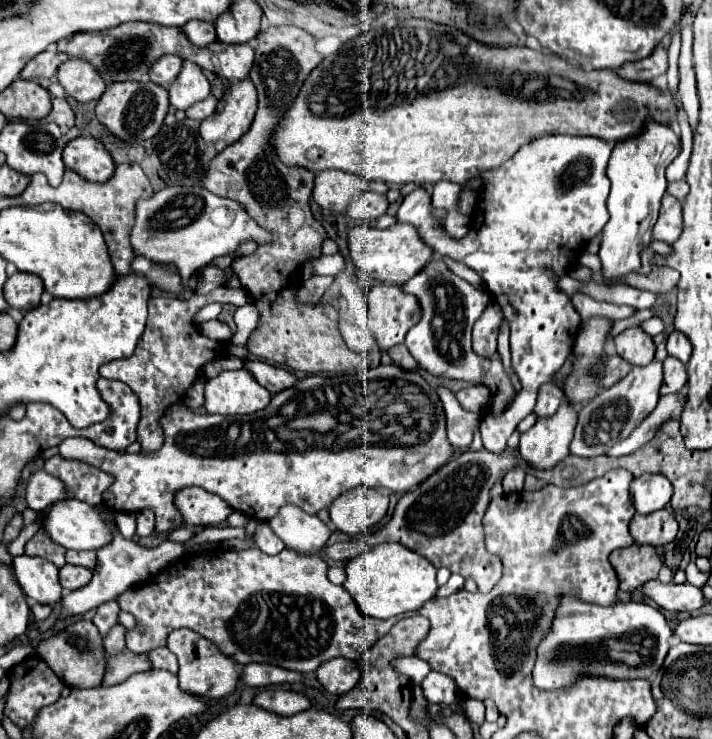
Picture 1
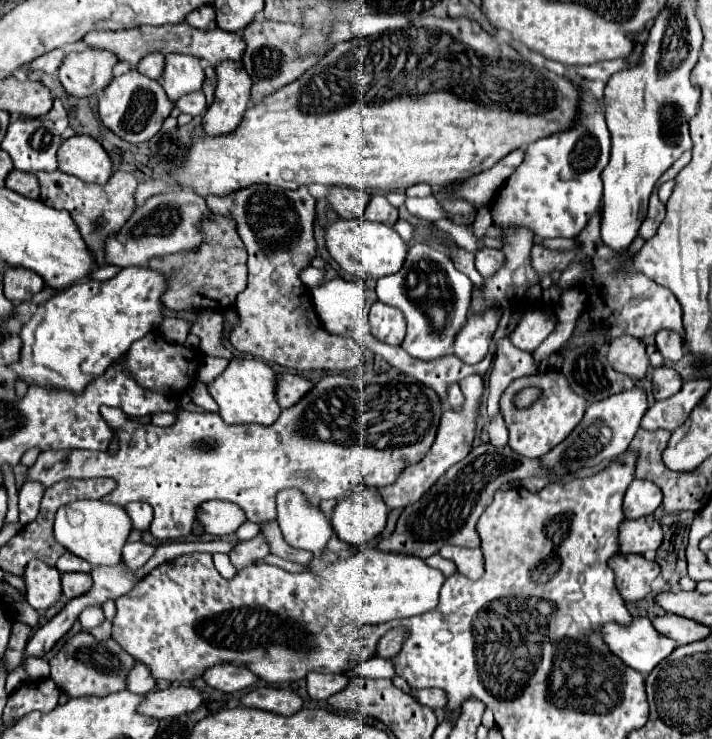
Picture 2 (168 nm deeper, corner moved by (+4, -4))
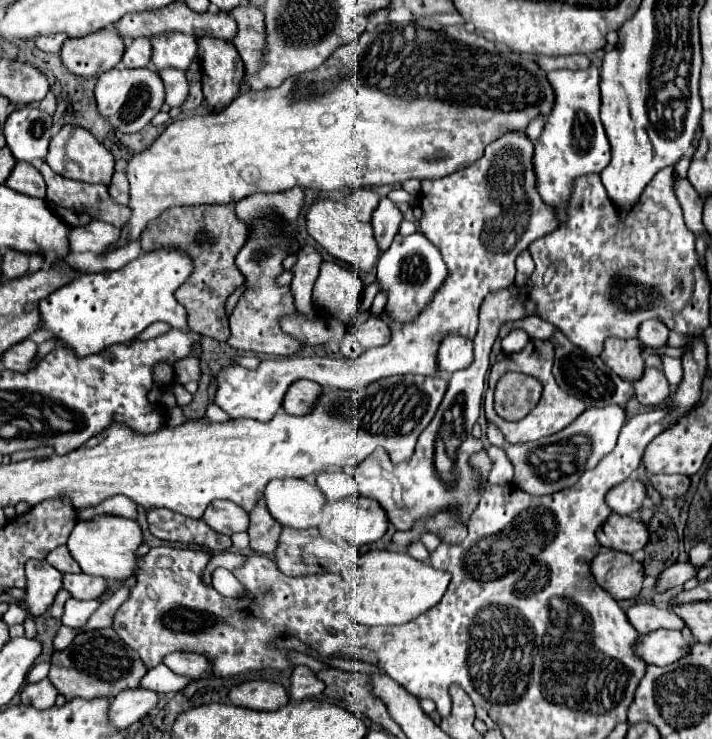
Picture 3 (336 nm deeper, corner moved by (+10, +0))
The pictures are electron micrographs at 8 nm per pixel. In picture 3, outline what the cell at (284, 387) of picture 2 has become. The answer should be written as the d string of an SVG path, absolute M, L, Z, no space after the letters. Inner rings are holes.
M300 379L288 387L288 391L284 395L282 409L292 415L308 413L308 409L312 409L312 401L316 401L320 391L322 391L322 387L316 385L316 381Z

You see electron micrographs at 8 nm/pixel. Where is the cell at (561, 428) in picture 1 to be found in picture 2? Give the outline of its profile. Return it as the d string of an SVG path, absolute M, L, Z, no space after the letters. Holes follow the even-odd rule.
M550 369L542 375L530 375L530 377L520 377L520 379L514 379L502 393L500 397L500 411L502 411L502 417L506 421L506 427L508 427L508 433L510 433L510 441L508 445L524 455L524 457L542 457L546 455L552 447L556 447L560 441L564 441L572 429L580 423L584 411L586 411L586 401L582 397L578 397L566 377L556 371L556 369ZM522 387L542 387L542 397L530 407L530 409L516 409L514 403L512 403L512 397L522 389Z

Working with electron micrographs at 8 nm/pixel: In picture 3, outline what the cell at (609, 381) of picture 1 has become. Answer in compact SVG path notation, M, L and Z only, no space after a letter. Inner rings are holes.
M560 329L554 331L550 341L552 341L554 351L556 351L554 377L556 377L558 385L564 391L568 391L570 395L582 399L588 407L604 407L604 405L612 405L612 403L626 405L626 401L634 395L634 387L630 381L622 381L612 369L608 369L608 365L604 365L604 361L600 357L588 355L578 345L572 345Z

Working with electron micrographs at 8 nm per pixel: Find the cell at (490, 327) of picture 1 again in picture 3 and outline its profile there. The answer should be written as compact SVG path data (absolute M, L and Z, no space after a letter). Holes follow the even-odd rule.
M452 333L452 335L444 337L444 341L440 343L440 349L438 349L438 369L448 371L448 373L466 369L474 361L472 349L474 349L472 339L464 337L464 335Z

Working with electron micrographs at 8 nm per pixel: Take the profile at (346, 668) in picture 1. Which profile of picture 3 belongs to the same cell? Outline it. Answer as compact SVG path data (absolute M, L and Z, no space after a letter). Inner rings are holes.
M298 665L292 671L292 689L290 689L290 697L302 701L304 697L314 697L320 695L324 691L324 681L318 679L318 675L306 667L306 665Z

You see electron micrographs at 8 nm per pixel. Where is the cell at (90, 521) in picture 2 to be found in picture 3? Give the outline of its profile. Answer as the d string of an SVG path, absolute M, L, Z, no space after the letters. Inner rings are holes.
M96 515L88 521L78 521L68 537L68 551L80 565L80 569L88 575L124 581L136 571L136 549L142 543L140 525L134 519L118 517L118 515Z

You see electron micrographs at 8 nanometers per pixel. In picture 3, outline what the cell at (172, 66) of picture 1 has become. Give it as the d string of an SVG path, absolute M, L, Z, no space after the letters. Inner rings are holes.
M144 37L140 41L134 41L130 47L126 47L126 53L122 57L122 63L128 69L138 69L138 67L148 67L152 57L152 43Z

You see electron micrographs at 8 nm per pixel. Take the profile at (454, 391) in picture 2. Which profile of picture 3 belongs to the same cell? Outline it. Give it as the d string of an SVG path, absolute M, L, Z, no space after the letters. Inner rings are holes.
M506 133L504 137L496 139L488 149L484 151L484 157L476 161L474 165L454 171L442 179L434 181L422 181L422 193L420 193L420 207L424 211L424 217L420 219L422 233L440 249L450 277L436 293L434 301L430 301L428 309L414 321L412 325L396 327L392 333L392 339L382 345L368 349L358 359L334 359L334 357L290 357L290 359L264 359L258 369L246 369L240 365L224 367L216 377L216 393L214 403L226 411L232 419L248 417L256 421L270 421L282 405L282 397L290 383L298 379L312 379L320 383L322 387L330 389L360 389L380 377L390 375L406 375L406 373L418 373L418 375L430 375L434 377L438 373L436 353L440 347L440 341L450 333L460 333L466 337L474 337L478 329L478 309L488 293L496 293L500 289L508 289L514 285L516 257L528 247L528 243L536 241L536 237L544 237L546 233L556 229L556 221L552 221L552 209L540 201L540 195L536 189L532 189L532 141L526 139L524 133Z

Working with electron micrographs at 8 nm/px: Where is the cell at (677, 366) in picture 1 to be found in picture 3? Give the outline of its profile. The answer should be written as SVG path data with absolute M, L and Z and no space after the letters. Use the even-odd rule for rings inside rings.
M646 367L642 379L636 381L636 399L642 405L658 405L670 393L670 383L666 375L656 367Z

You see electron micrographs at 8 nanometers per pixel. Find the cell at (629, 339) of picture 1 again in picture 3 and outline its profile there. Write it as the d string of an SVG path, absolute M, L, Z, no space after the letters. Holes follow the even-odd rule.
M610 337L604 343L602 361L614 369L614 373L626 381L638 381L644 371L642 343L638 339L618 339Z

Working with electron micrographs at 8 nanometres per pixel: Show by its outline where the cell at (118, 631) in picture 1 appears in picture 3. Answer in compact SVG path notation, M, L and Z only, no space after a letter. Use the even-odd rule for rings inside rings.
M62 625L56 633L56 639L54 639L54 649L64 649L72 643L72 639L80 633L80 629L74 629L74 627L66 627Z

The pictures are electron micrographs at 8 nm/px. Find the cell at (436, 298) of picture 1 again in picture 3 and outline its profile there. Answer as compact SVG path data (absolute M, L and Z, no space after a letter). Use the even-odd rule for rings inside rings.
M414 233L408 237L396 235L392 245L380 255L376 275L380 291L384 291L388 297L386 315L398 325L416 321L418 315L428 307L436 291L446 283L448 275L450 273L440 251L422 233Z

